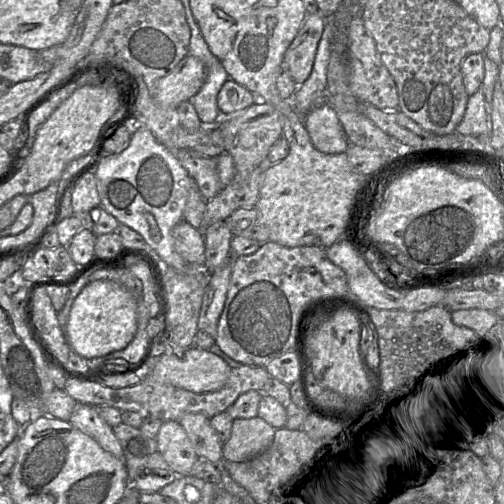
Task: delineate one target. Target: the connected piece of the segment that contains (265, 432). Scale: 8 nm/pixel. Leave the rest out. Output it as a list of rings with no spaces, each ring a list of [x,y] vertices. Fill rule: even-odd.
[[[259,417],[234,419],[229,439],[222,446],[225,462],[244,462],[271,445],[275,429]]]

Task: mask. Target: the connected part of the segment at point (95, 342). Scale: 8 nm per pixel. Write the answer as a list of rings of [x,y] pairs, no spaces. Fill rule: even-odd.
[[[108,279],[86,285],[73,302],[67,323],[67,342],[84,358],[97,358],[123,350],[137,330],[137,302],[123,283]]]

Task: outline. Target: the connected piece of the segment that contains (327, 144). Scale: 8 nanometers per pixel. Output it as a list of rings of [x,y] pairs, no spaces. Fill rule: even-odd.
[[[326,102],[313,107],[304,116],[303,124],[312,144],[322,153],[343,153],[350,144],[336,112]]]

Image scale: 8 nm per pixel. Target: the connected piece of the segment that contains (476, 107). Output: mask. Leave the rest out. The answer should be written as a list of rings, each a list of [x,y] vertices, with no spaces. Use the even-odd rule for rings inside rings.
[[[481,87],[468,97],[464,117],[458,124],[456,132],[466,136],[490,136],[490,116]]]

